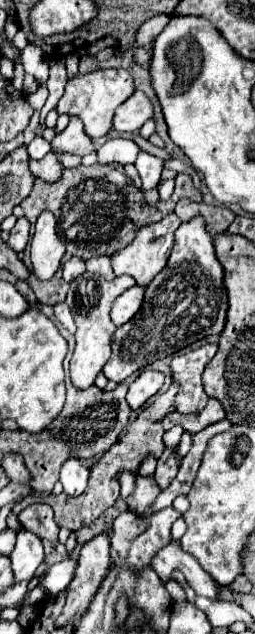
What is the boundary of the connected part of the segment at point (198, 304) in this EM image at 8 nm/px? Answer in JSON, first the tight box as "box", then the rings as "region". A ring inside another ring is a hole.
{"box":[103,215,227,383],"region":[[[197,215],[191,221],[181,223],[177,229],[169,263],[163,273],[159,273],[155,281],[145,287],[145,301],[141,311],[117,329],[113,337],[113,355],[103,367],[105,377],[121,383],[145,365],[175,355],[183,347],[207,335],[221,333],[225,325],[225,313],[227,293],[223,285],[223,267],[215,257],[205,219]]]}

